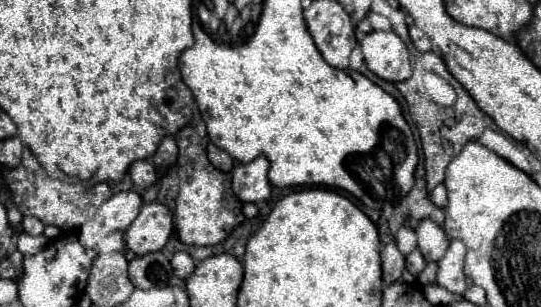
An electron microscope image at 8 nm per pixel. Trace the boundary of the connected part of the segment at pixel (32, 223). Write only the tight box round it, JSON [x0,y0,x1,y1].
[21,217,45,235]

